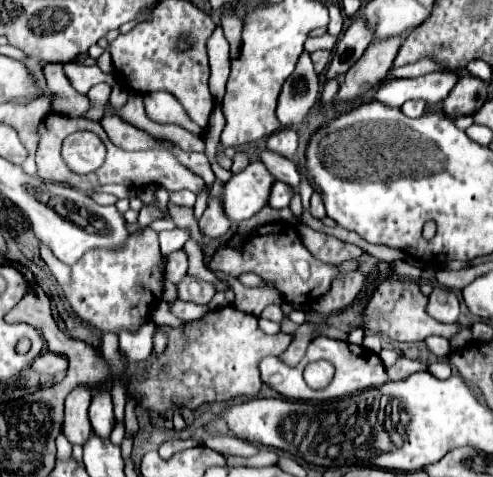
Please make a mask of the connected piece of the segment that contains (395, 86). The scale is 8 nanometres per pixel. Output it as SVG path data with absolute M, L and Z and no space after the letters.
M427 74L411 80L387 78L387 82L375 88L373 100L399 108L407 100L425 100L429 104L435 104L447 98L457 80L459 80L457 74Z

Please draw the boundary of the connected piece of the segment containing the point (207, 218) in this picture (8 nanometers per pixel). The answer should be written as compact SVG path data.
M219 198L209 202L207 210L199 218L199 228L209 238L221 238L229 232L231 222L227 222L227 218L223 218L223 208L219 206Z

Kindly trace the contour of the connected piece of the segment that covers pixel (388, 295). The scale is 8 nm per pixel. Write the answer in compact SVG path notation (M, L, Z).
M389 278L385 282L385 290L375 290L367 304L367 314L363 326L371 332L393 332L393 338L403 338L405 342L421 342L427 336L445 336L453 338L461 328L471 328L469 324L443 324L427 314L427 300L421 294L419 286L413 282L401 282L397 278Z

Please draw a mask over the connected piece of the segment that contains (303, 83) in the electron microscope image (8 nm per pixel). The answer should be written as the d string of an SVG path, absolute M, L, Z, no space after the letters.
M303 52L295 72L285 80L277 102L277 118L283 126L299 124L305 114L319 102L321 82L313 70L309 52Z

